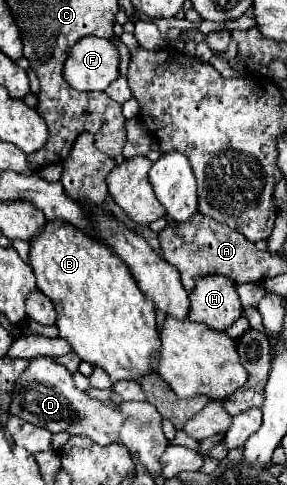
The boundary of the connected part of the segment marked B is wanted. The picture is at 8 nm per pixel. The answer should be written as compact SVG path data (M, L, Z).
M58 219L48 221L44 229L34 239L30 239L28 261L34 269L38 289L50 297L56 307L56 327L60 331L60 337L70 343L82 361L104 369L114 383L122 379L138 379L138 375L144 375L144 371L154 371L152 351L160 345L154 303L140 291L128 265L120 261L102 241L72 227L70 223Z

